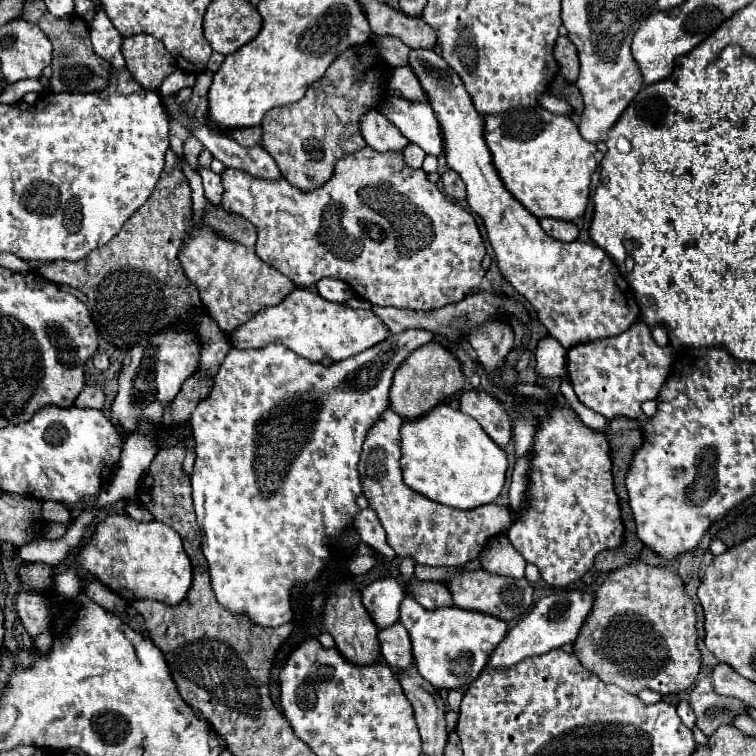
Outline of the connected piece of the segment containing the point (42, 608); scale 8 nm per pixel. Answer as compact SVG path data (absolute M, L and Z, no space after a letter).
M20 592L18 602L16 602L16 610L18 616L24 624L24 628L28 630L28 634L34 638L40 632L50 630L50 612L48 612L48 602L42 594L38 592Z

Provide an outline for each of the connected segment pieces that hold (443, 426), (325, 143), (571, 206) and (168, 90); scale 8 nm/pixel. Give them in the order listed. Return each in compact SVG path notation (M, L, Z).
M440 404L418 420L404 420L400 432L404 482L418 494L452 508L470 510L494 502L502 492L508 468L506 452L468 414Z
M374 42L352 46L350 50L342 52L334 64L330 64L326 74L308 88L306 96L300 102L294 102L290 106L278 106L266 114L266 118L262 120L260 146L274 158L282 176L292 186L300 190L314 190L322 186L332 176L334 166L340 158L356 150L362 150L366 146L366 140L362 138L362 132L360 132L360 118L368 110L376 110L382 104L382 98L388 96L388 90L384 88L386 88L390 70L392 68L380 58Z
M518 106L502 114L484 116L484 140L492 154L494 168L498 170L500 180L506 190L536 218L558 218L558 220L576 220L586 212L590 200L590 180L596 170L596 146L586 142L578 126L570 116L554 114L538 106Z
M176 70L174 74L170 74L162 86L160 86L160 94L162 96L176 96L178 90L182 90L184 86L194 86L194 74L184 72L184 70Z

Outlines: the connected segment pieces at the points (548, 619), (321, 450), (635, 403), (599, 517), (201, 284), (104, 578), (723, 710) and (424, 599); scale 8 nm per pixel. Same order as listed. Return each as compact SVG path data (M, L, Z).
M558 590L542 600L536 602L536 606L532 608L532 612L520 620L508 634L506 638L496 646L496 650L490 656L488 666L514 666L518 664L522 658L528 656L538 656L538 654L546 654L548 650L560 648L568 642L574 642L580 626L584 626L590 610L594 604L594 592L586 590Z
M406 330L402 334L390 334L386 342L380 342L378 346L372 346L370 350L364 350L362 354L356 354L354 358L346 358L342 362L334 362L332 366L324 366L318 362L304 360L302 356L294 354L282 344L270 344L262 346L260 350L236 350L232 348L218 374L214 376L212 392L206 400L202 400L196 410L192 412L190 426L196 440L196 464L192 470L192 498L194 498L194 510L198 516L198 526L202 530L202 552L208 560L208 570L212 576L212 586L218 602L230 610L248 614L256 624L260 626L280 626L292 620L294 612L290 606L290 592L294 586L312 582L318 578L320 570L330 562L330 542L340 536L344 528L352 526L354 514L360 510L356 506L356 498L362 494L360 476L358 476L358 460L362 442L366 438L366 432L374 426L374 422L380 418L380 414L388 408L388 390L392 384L392 376L396 368L402 364L404 358L408 358L410 352L416 348L432 342L432 332L426 330Z
M638 320L630 330L614 338L602 338L600 342L572 346L568 350L566 368L576 396L584 406L600 412L608 420L616 416L640 418L640 404L646 400L654 400L664 380L668 378L672 356L672 346L658 346L650 334L650 328L642 320Z
M554 406L550 416L542 422L534 438L534 456L530 472L530 508L524 512L524 518L508 530L512 546L540 570L540 576L550 586L568 586L568 582L580 580L594 564L594 556L606 548L616 548L622 542L622 520L620 506L612 484L612 462L606 436L582 424L578 414L570 408Z
M208 226L192 230L184 250L180 252L180 264L186 276L198 288L208 316L214 318L216 324L228 334L254 318L254 314L258 314L262 308L280 304L294 290L290 278L262 262L254 248L238 246L238 242L228 242L214 234Z
M112 514L98 522L92 540L76 556L76 566L86 568L124 600L150 598L178 604L192 586L192 564L178 532L156 520L136 522L126 514Z
M708 676L700 678L692 686L688 702L690 702L692 710L696 712L696 718L698 718L696 726L708 736L718 726L732 724L734 716L744 714L744 710L746 710L746 706L740 700L716 694L714 688L712 688L712 680Z
M412 578L410 584L406 586L406 590L410 590L412 596L428 610L436 610L436 608L442 608L442 606L454 606L452 594L450 594L446 584L418 582L418 580Z

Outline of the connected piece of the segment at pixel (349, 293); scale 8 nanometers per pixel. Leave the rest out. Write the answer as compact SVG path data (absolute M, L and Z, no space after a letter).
M322 278L316 284L318 292L322 298L332 300L332 302L348 302L350 298L354 298L354 290L350 286L346 286L346 282L342 280L334 280L334 278Z

